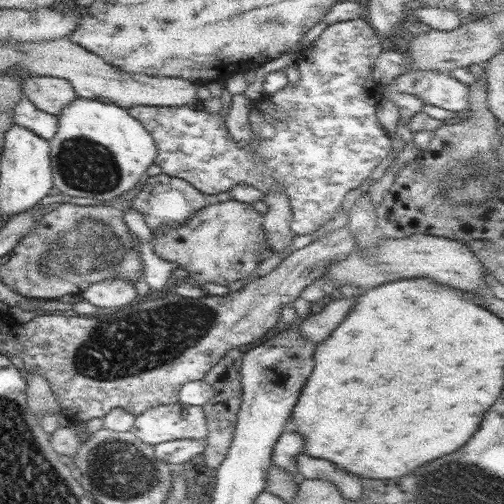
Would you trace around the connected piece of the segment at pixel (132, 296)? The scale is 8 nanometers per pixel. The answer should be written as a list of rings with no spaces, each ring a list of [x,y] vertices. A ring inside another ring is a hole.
[[[112,278],[102,280],[91,284],[82,291],[78,299],[88,300],[90,304],[94,304],[100,308],[121,308],[137,301],[139,295],[136,293],[136,286],[120,280],[120,278]]]

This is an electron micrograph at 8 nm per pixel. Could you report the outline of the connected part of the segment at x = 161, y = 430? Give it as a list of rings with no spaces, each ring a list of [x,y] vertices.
[[[178,401],[146,409],[135,417],[131,431],[152,446],[174,439],[204,440],[207,438],[207,420],[203,407]]]

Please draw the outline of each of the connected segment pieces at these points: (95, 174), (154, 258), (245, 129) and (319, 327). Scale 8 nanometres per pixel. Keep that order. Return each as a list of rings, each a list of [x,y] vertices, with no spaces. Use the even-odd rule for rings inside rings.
[[[76,98],[61,109],[57,116],[58,131],[49,141],[53,186],[62,194],[76,198],[94,198],[98,202],[121,197],[132,190],[137,182],[146,177],[146,172],[154,164],[158,153],[156,144],[148,129],[133,118],[126,109],[101,98]]]
[[[137,242],[136,246],[140,247],[140,256],[143,264],[143,275],[150,286],[152,292],[160,292],[162,288],[170,285],[170,274],[177,268],[172,262],[162,260],[156,252],[154,252],[153,245]]]
[[[245,94],[232,95],[232,106],[225,116],[225,123],[232,139],[245,150],[249,150],[249,141],[253,138],[252,126],[249,123],[249,111],[254,104]]]
[[[339,296],[339,299],[332,300],[323,307],[321,312],[300,320],[299,328],[302,329],[302,335],[306,335],[308,339],[314,341],[316,346],[320,345],[346,318],[350,308],[355,306],[357,297]]]

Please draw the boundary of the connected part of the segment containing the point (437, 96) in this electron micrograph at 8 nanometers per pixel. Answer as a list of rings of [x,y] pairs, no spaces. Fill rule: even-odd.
[[[412,69],[385,87],[386,93],[417,96],[424,104],[432,104],[453,113],[470,109],[469,87],[449,76],[449,72]]]

